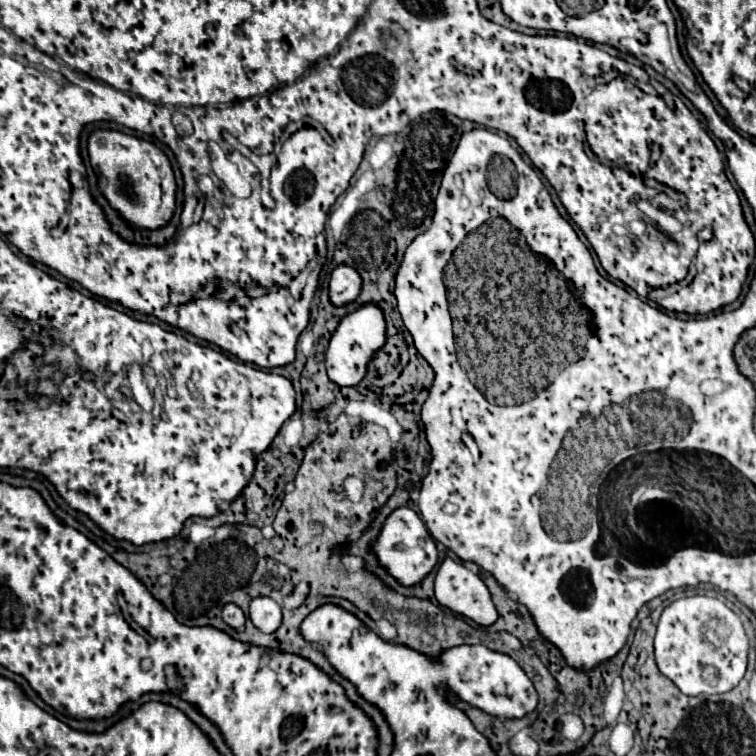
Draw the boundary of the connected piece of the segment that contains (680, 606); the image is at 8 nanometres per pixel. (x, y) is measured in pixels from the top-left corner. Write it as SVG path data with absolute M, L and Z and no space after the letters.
M680 598L664 608L654 638L658 670L686 696L730 692L742 680L748 662L748 636L740 618L718 598Z

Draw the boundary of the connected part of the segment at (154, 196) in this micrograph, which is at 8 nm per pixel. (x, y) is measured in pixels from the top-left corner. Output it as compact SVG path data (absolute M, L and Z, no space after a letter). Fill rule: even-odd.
M94 130L88 136L88 156L92 168L100 170L100 192L114 210L138 230L160 230L170 224L176 212L176 176L168 156L152 142L118 132L118 130ZM122 178L128 178L134 188L134 200L124 200L118 186Z

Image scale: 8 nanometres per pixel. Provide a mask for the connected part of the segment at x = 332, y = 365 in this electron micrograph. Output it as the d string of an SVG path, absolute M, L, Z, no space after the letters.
M374 304L362 306L360 310L356 310L354 314L348 314L340 322L340 326L338 326L336 334L332 336L330 346L326 350L326 370L328 370L328 378L334 384L338 384L338 386L358 386L358 382L366 374L368 360L386 340L386 336L382 336L380 330L384 330L384 314Z

